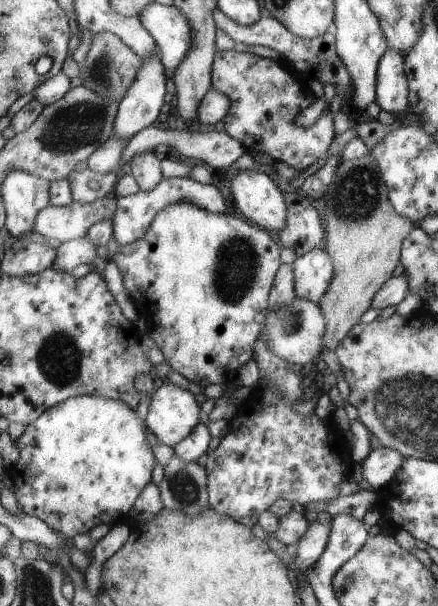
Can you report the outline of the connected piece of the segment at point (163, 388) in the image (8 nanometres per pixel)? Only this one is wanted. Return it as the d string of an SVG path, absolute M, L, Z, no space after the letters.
M167 379L157 383L154 392L151 396L149 413L146 416L145 423L149 431L159 439L161 444L174 449L201 424L200 413L203 411L202 405L198 405L194 393L172 385Z

